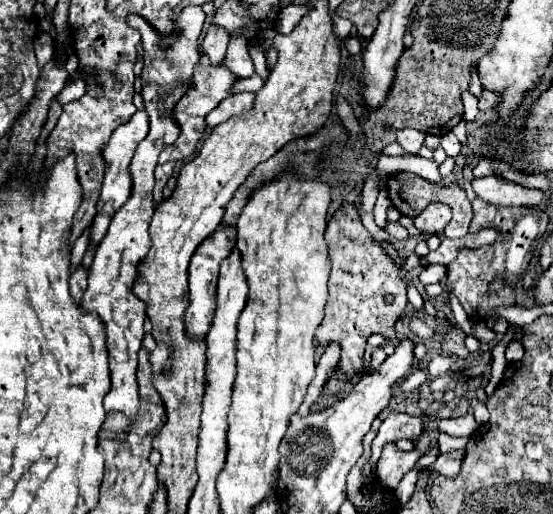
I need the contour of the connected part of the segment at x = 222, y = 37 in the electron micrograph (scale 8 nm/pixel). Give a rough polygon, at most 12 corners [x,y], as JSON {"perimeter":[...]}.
{"perimeter":[[208,28],[202,52],[212,64],[224,62],[228,40],[226,30]]}

